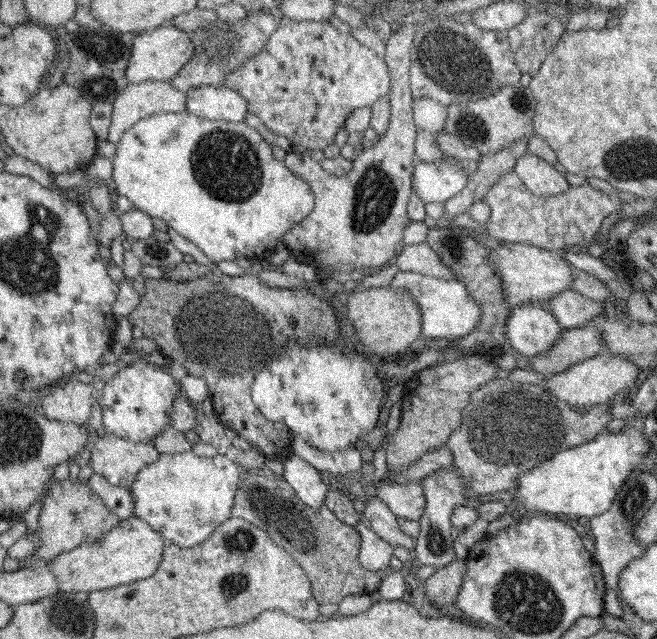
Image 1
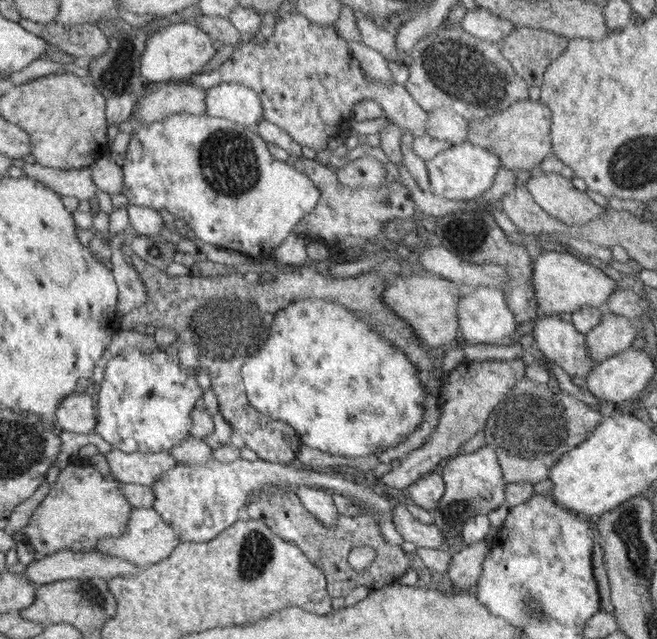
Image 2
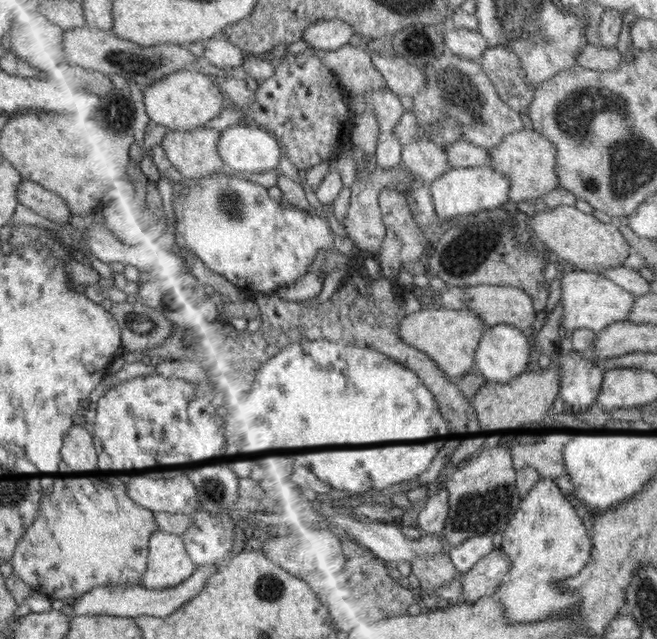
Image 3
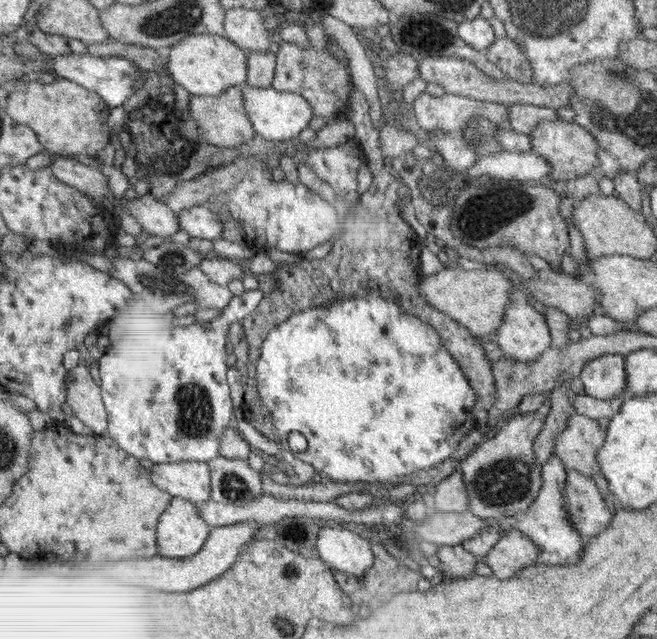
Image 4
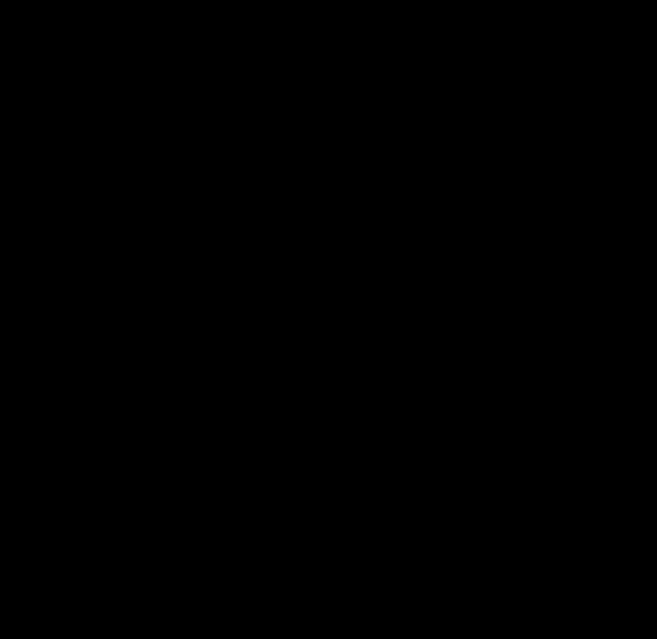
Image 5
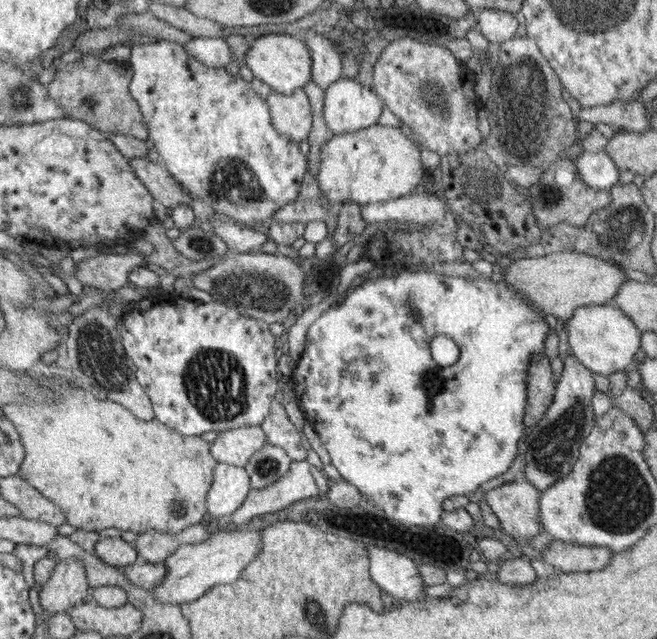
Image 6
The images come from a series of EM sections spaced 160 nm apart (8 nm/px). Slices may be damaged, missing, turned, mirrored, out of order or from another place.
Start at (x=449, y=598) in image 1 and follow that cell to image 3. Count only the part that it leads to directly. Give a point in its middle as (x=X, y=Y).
(x=488, y=574)

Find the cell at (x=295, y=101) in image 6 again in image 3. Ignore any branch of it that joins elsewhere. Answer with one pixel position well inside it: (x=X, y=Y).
(x=195, y=154)

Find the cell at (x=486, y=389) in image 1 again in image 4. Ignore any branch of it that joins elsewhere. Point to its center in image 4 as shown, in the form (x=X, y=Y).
(x=578, y=446)

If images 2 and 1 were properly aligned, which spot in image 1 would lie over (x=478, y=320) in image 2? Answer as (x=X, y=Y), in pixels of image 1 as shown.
(x=464, y=320)

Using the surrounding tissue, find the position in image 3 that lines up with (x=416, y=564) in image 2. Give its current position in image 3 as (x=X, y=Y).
(x=406, y=591)

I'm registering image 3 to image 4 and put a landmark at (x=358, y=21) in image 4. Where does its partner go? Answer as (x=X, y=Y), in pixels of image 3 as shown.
(x=346, y=45)

